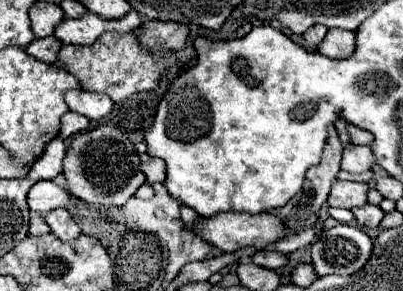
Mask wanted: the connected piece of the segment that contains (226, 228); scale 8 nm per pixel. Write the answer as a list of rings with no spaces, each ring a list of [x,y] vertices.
[[[228,211],[228,213],[222,213],[222,215],[214,215],[210,219],[198,219],[192,233],[196,237],[200,237],[202,241],[210,243],[212,247],[220,249],[222,253],[232,253],[232,251],[248,247],[248,245],[254,245],[258,249],[270,247],[286,235],[286,229],[284,229],[284,223],[272,213],[266,213],[266,215],[238,215],[234,211]]]

